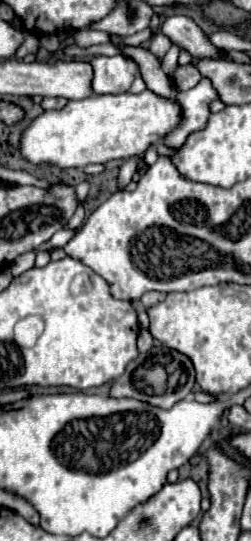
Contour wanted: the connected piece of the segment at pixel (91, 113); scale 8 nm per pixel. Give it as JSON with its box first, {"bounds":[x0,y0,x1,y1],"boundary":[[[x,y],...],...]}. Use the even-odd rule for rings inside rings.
{"bounds":[20,89,178,169],"boundary":[[[148,89],[138,95],[92,95],[82,101],[68,101],[66,107],[44,111],[32,119],[20,135],[20,155],[34,165],[50,163],[60,169],[128,159],[158,143],[174,125],[178,125],[178,103],[174,99],[158,97]]]}

